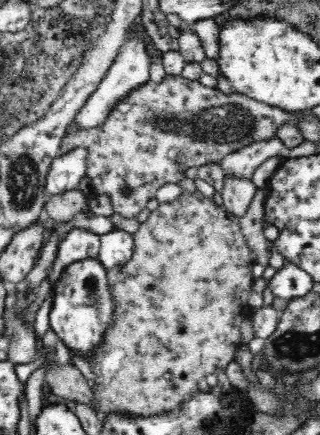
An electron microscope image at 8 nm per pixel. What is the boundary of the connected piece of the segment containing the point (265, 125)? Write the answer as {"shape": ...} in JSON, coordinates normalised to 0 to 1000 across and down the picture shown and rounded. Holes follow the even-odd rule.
{"shape":[[[519,172],[506,189],[475,189],[463,184],[453,191],[438,191],[431,202],[400,209],[400,221],[375,225],[350,239],[338,267],[331,267],[331,280],[319,290],[300,290],[300,294],[253,294],[244,280],[225,280],[206,299],[206,308],[191,317],[191,329],[184,331],[181,352],[191,356],[219,354],[238,345],[238,340],[259,340],[275,345],[275,359],[269,359],[272,379],[272,407],[281,414],[281,423],[294,423],[294,437],[300,446],[313,451],[338,451],[344,464],[353,474],[356,487],[375,492],[388,501],[431,501],[444,483],[456,478],[456,469],[488,451],[494,432],[506,432],[513,423],[563,423],[569,414],[584,416],[581,391],[588,386],[606,386],[606,382],[631,384],[641,379],[678,379],[688,368],[697,368],[713,354],[738,352],[744,345],[763,343],[766,338],[784,336],[794,326],[834,326],[863,317],[869,299],[888,292],[897,283],[900,287],[919,287],[931,301],[938,301],[938,267],[931,262],[897,262],[888,253],[863,251],[859,246],[831,241],[819,234],[806,234],[794,225],[781,225],[769,216],[750,209],[731,211],[694,211],[675,198],[650,200],[641,198],[625,182],[619,184],[588,184],[569,172]],[[388,432],[403,437],[403,444],[388,444]]]}

